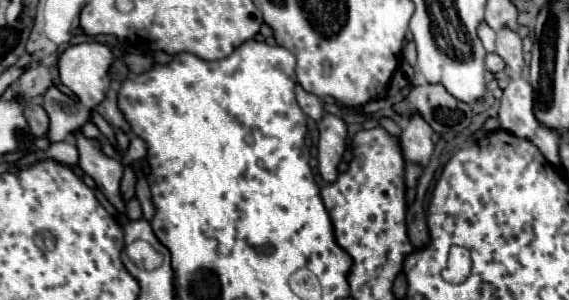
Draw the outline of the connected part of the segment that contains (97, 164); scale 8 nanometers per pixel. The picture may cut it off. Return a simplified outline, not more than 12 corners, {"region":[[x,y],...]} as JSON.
{"region":[[75,130],[79,166],[125,212],[121,162],[105,156],[101,142]]}

